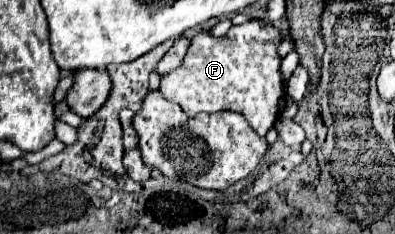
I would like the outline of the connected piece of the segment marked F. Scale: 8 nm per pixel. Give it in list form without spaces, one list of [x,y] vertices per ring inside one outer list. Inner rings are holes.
[[[250,19],[242,25],[232,25],[230,31],[224,37],[218,37],[218,39],[208,35],[208,31],[200,31],[190,41],[190,49],[184,57],[182,67],[176,69],[174,73],[166,75],[160,81],[160,93],[164,95],[166,101],[180,105],[182,111],[188,117],[196,117],[202,111],[218,113],[218,111],[224,111],[224,109],[240,113],[240,115],[246,117],[250,127],[260,137],[266,137],[266,133],[274,127],[274,123],[280,115],[280,99],[284,97],[284,81],[282,81],[282,75],[280,75],[282,57],[278,53],[278,47],[280,47],[282,39],[284,39],[282,31],[278,27],[274,27],[272,23],[264,21],[264,19]]]

